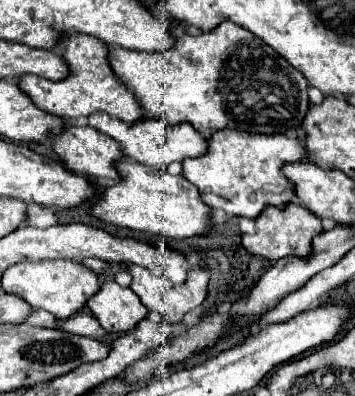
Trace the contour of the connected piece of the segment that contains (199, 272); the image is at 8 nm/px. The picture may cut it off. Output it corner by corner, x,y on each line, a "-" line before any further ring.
128,266
128,272
132,276
132,290
138,294
140,302
150,310
150,312
156,312
162,320
162,324
178,324
182,322
184,314
198,308
204,298
206,298
206,288
208,288
208,272
202,270
202,268
194,268
190,272
190,278
180,284
180,286
170,286
170,282
166,278
158,278
154,276
152,272
148,272
146,268
140,268
140,266

